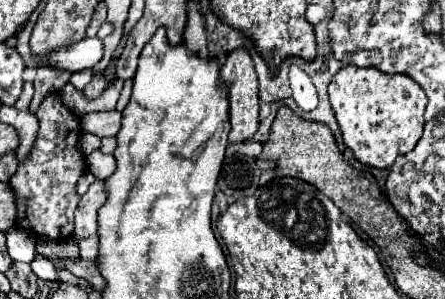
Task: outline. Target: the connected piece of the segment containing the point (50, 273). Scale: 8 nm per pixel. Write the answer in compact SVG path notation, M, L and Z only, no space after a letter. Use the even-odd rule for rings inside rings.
M32 261L32 269L38 279L42 279L46 283L60 283L60 277L58 277L52 261Z

